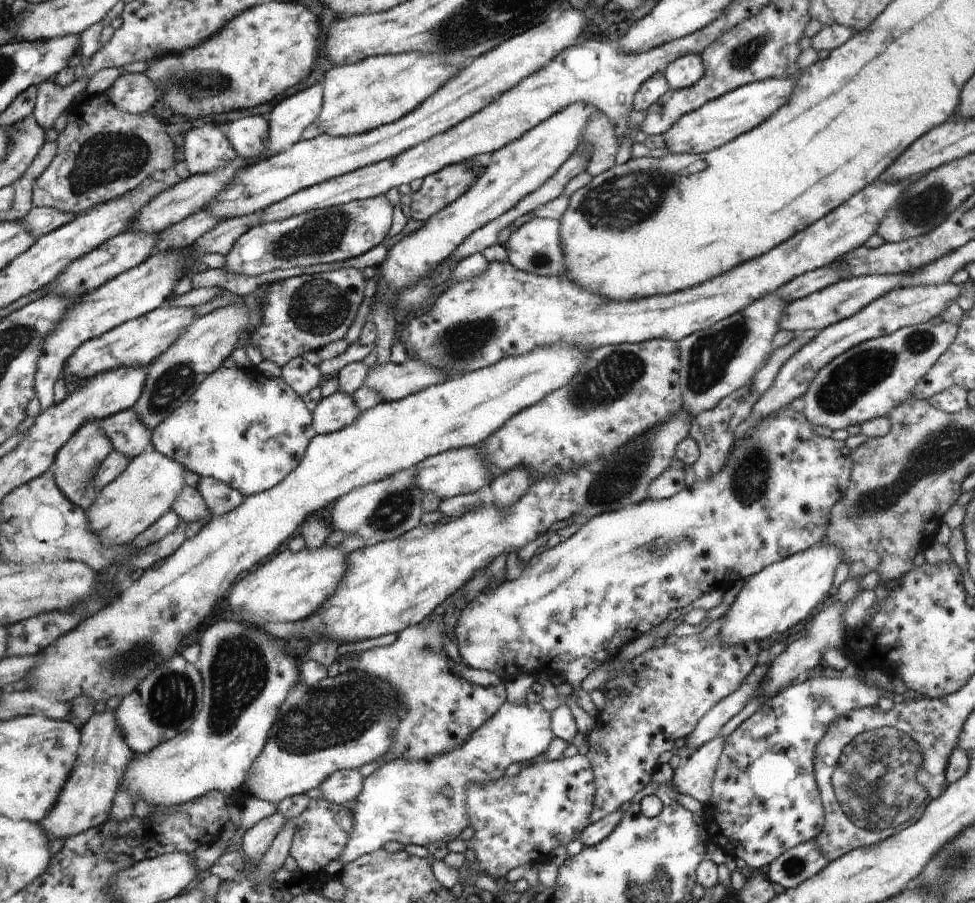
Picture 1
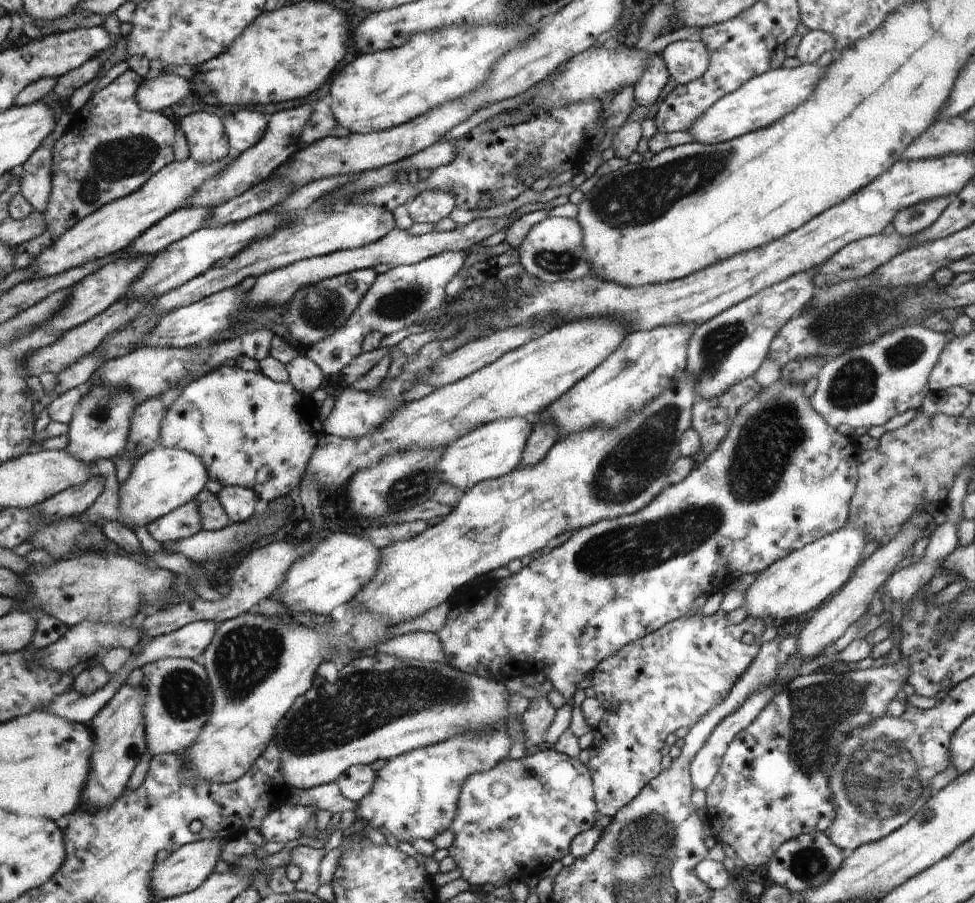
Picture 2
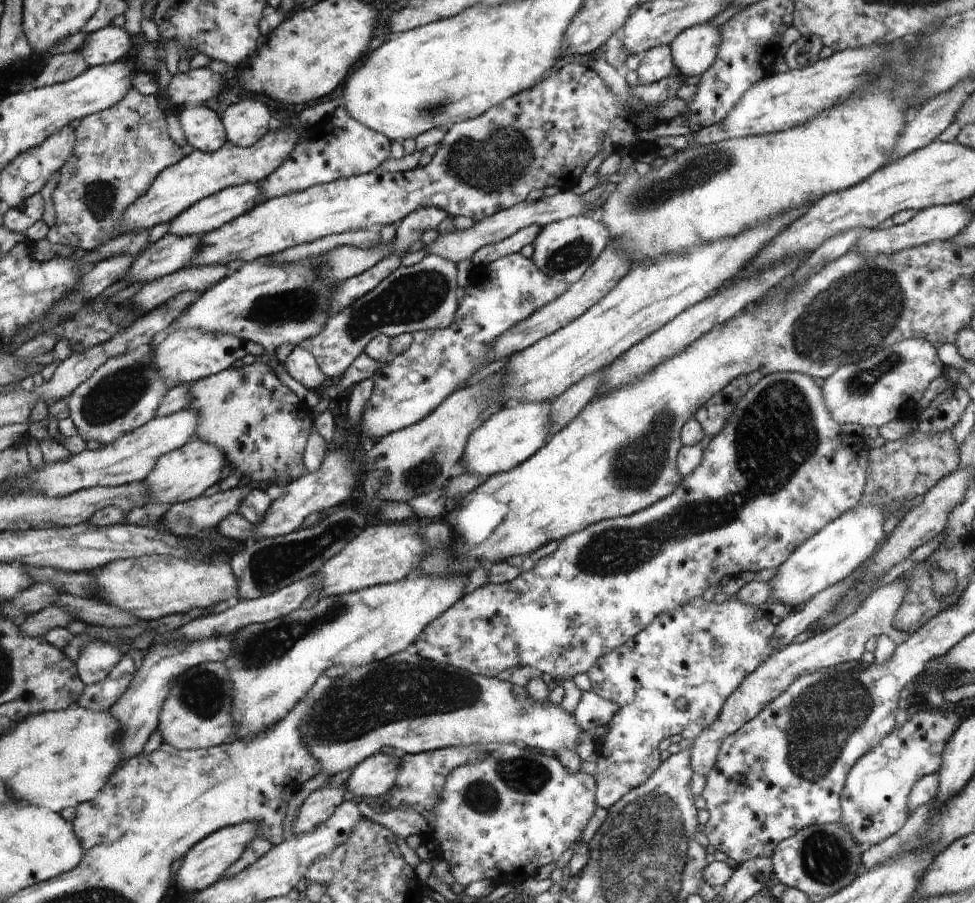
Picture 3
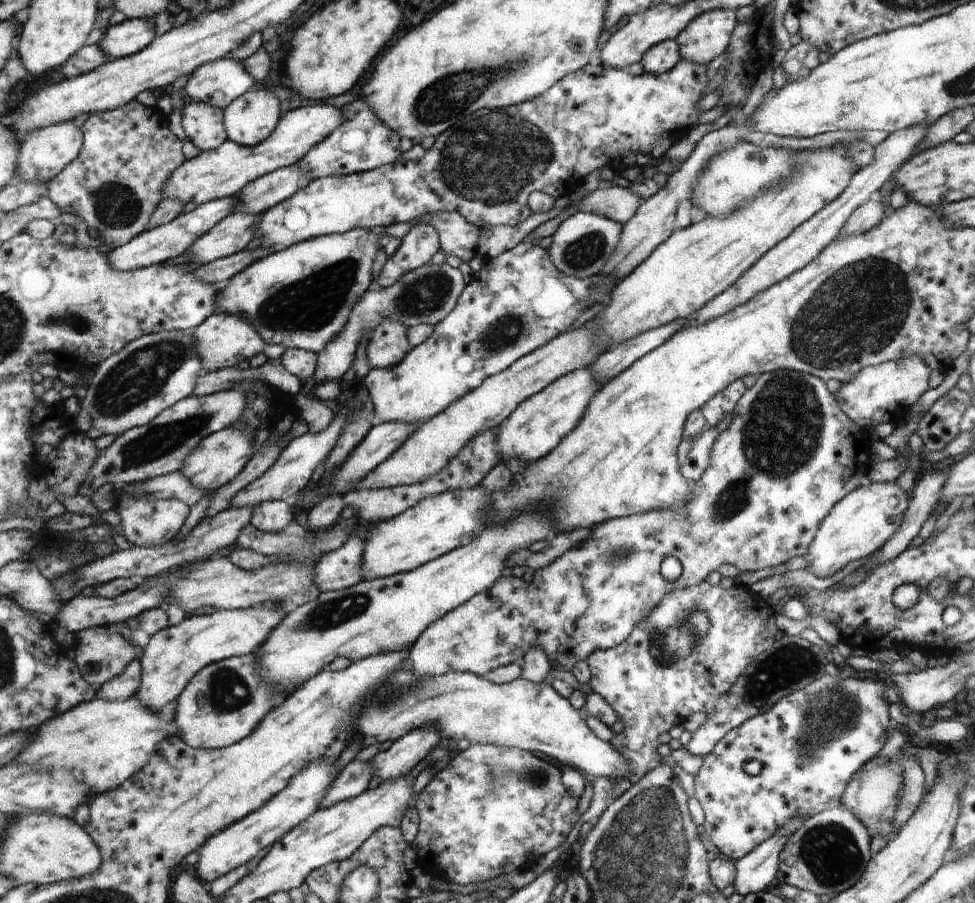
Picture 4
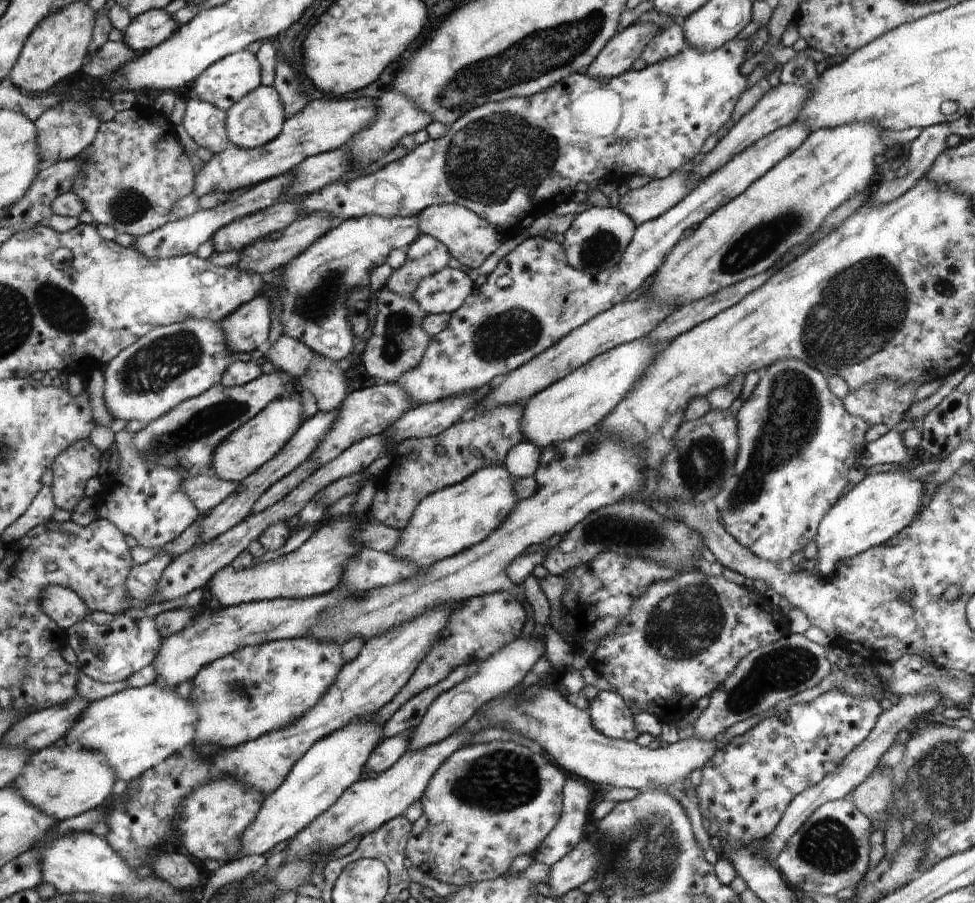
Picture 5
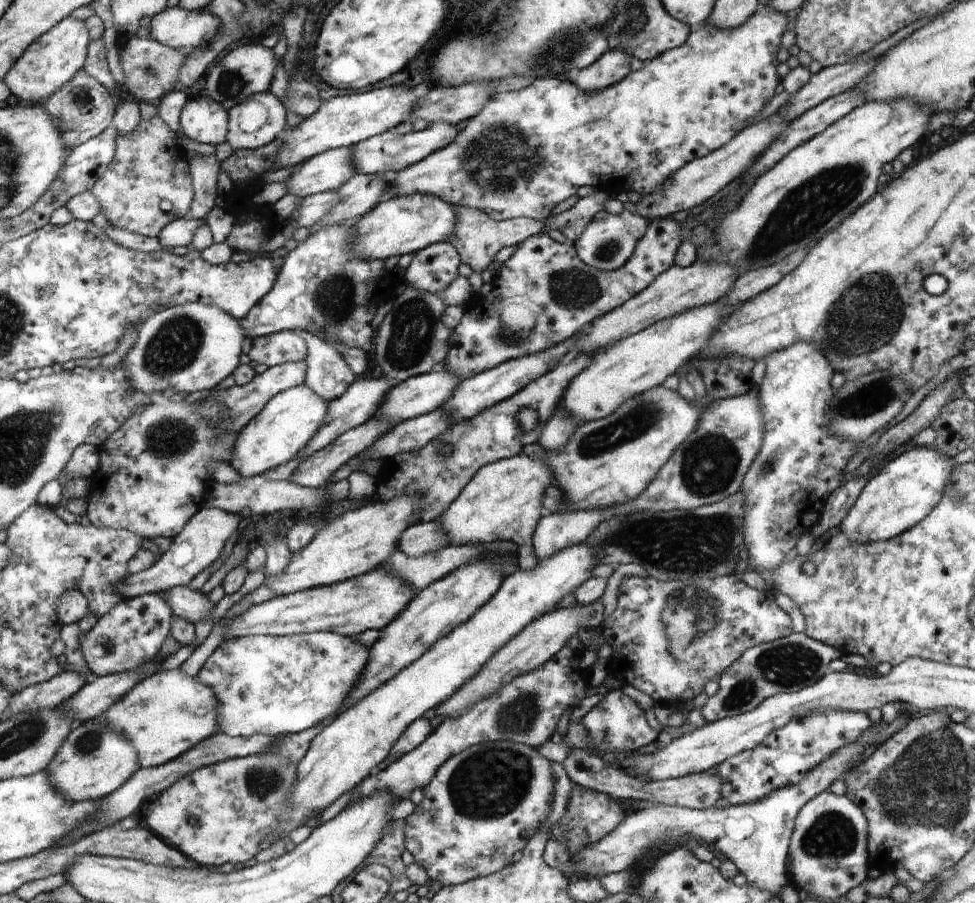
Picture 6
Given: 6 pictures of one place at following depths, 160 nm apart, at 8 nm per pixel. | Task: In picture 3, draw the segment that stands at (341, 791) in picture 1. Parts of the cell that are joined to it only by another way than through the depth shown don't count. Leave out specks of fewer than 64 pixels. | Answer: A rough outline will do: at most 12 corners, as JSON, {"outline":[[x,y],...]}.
{"outline":[[382,752],[351,770],[354,796],[377,798],[393,787],[399,758]]}

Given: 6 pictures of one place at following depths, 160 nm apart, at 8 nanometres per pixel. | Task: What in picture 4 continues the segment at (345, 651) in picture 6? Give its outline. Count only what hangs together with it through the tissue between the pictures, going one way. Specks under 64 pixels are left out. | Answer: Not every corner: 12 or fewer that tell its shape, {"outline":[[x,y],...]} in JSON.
{"outline":[[255,654],[198,671],[177,697],[174,735],[229,747],[284,696]]}

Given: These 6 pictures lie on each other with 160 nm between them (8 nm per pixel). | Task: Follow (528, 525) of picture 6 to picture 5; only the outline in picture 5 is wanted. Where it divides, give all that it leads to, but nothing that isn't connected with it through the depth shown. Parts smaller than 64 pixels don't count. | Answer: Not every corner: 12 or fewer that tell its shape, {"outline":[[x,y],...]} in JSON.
{"outline":[[502,464],[426,496],[394,556],[420,568],[482,543],[518,506]]}

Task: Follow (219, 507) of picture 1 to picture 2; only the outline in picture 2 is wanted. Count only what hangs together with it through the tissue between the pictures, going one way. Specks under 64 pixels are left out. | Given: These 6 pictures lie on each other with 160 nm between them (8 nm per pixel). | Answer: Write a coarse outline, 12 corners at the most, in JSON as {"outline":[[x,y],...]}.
{"outline":[[223,486],[216,496],[232,523],[248,521],[253,490]]}

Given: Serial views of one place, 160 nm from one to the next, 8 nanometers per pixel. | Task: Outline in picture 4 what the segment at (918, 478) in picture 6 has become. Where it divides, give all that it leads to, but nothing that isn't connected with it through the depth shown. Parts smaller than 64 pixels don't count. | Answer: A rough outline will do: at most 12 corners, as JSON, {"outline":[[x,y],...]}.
{"outline":[[896,482],[849,492],[804,560],[816,577],[882,548],[910,494]]}

